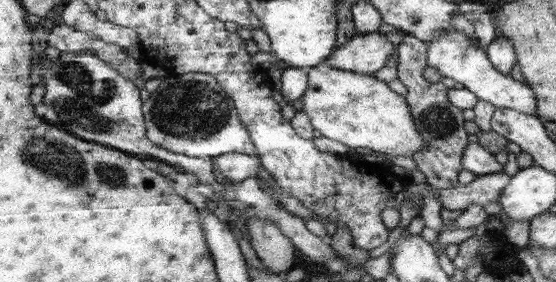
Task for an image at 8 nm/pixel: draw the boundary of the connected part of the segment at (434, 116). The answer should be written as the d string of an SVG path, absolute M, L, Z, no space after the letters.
M407 35L403 37L401 44L396 46L396 61L398 79L407 88L405 101L417 122L417 128L426 140L426 148L416 152L412 158L417 163L418 169L426 176L426 183L435 189L454 188L459 184L459 171L462 169L462 156L469 142L465 131L465 119L460 108L453 106L447 99L449 88L442 82L431 84L423 77L423 70L427 68L428 44Z

